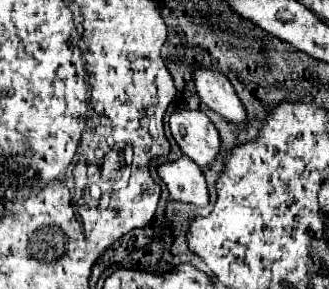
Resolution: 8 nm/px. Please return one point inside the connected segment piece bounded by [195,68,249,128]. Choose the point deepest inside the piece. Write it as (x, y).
(214, 89)

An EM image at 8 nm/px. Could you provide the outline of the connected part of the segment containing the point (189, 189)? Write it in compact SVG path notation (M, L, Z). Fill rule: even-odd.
M187 156L165 162L157 166L159 178L167 184L169 194L175 202L185 202L193 206L207 206L209 204L209 190L201 168Z

